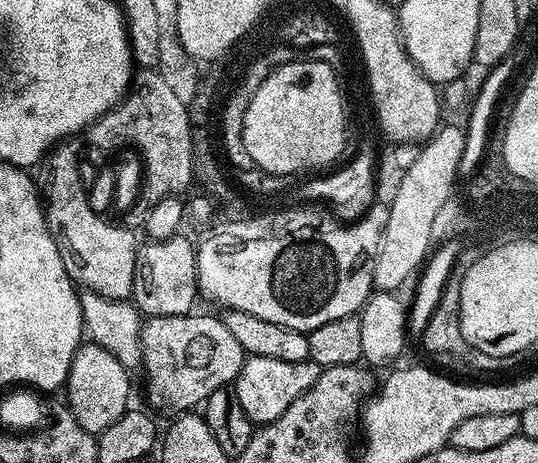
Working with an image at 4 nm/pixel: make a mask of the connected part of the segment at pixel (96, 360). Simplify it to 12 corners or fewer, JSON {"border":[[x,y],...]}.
{"border":[[91,342],[76,349],[67,407],[98,434],[128,411],[129,369]]}

